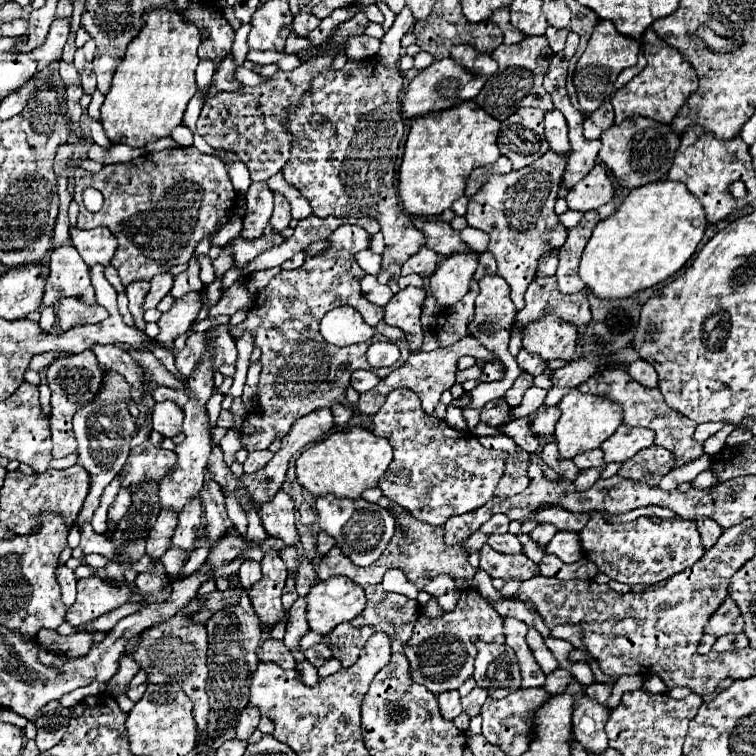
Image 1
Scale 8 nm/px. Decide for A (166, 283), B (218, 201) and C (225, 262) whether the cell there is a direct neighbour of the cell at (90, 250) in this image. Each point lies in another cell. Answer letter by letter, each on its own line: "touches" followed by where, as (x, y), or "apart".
A: apart
B: touches (109, 231)
C: apart

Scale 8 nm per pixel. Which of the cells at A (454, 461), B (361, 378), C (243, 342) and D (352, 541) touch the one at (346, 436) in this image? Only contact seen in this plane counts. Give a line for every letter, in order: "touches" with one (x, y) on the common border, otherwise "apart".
A: touches (392, 451)
B: apart
C: apart
D: touches (339, 496)

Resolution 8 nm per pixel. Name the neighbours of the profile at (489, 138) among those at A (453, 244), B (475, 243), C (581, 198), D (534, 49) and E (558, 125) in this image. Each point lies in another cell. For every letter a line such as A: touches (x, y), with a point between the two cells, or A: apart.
A: touches (429, 217)
B: apart
C: apart
D: touches (486, 111)
E: apart

